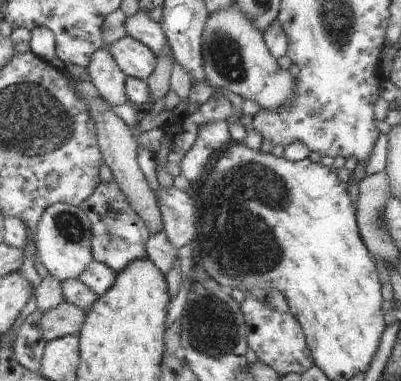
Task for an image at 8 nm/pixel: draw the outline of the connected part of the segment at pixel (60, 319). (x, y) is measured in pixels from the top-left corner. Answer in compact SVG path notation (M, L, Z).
M66 301L54 309L44 312L42 333L44 333L46 341L66 336L78 336L86 323L87 315L87 311Z

